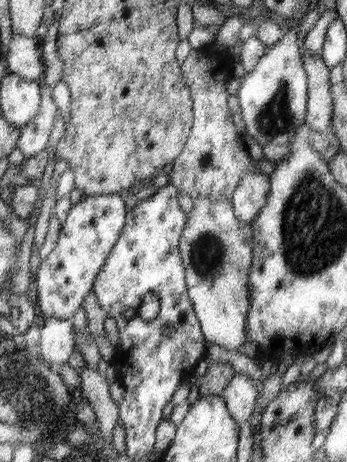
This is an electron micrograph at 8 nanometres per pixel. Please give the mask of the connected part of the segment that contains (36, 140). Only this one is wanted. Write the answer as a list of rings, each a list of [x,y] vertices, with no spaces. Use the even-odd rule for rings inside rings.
[[[46,83],[41,85],[41,106],[33,120],[20,129],[16,147],[21,149],[25,160],[36,156],[46,149],[55,118],[60,109],[53,100],[53,87]]]

